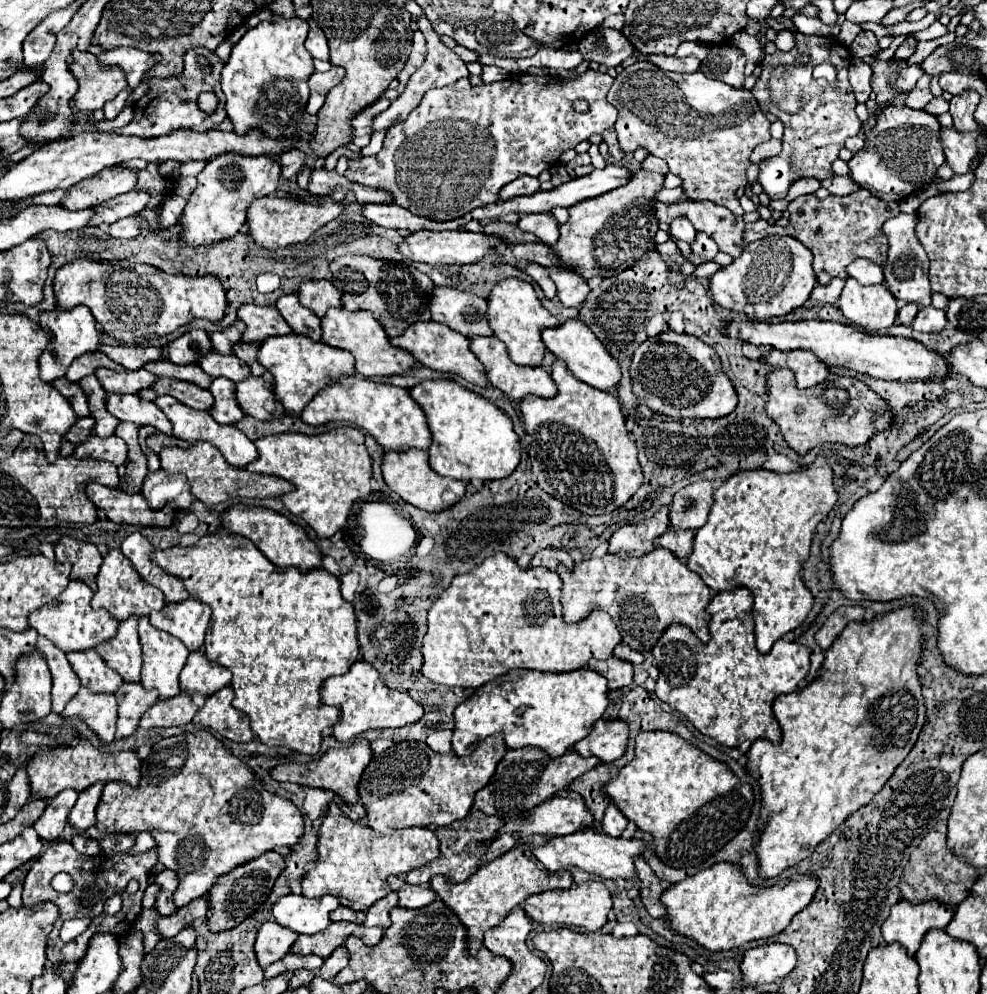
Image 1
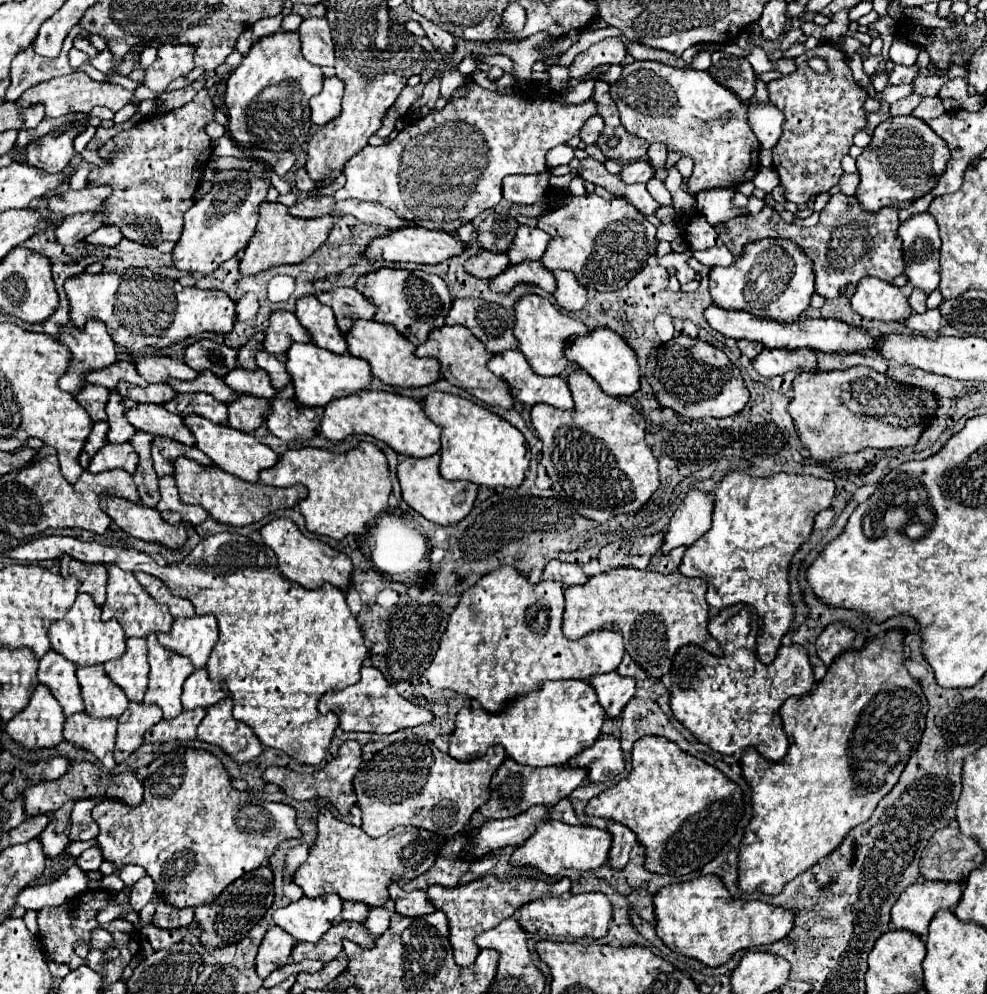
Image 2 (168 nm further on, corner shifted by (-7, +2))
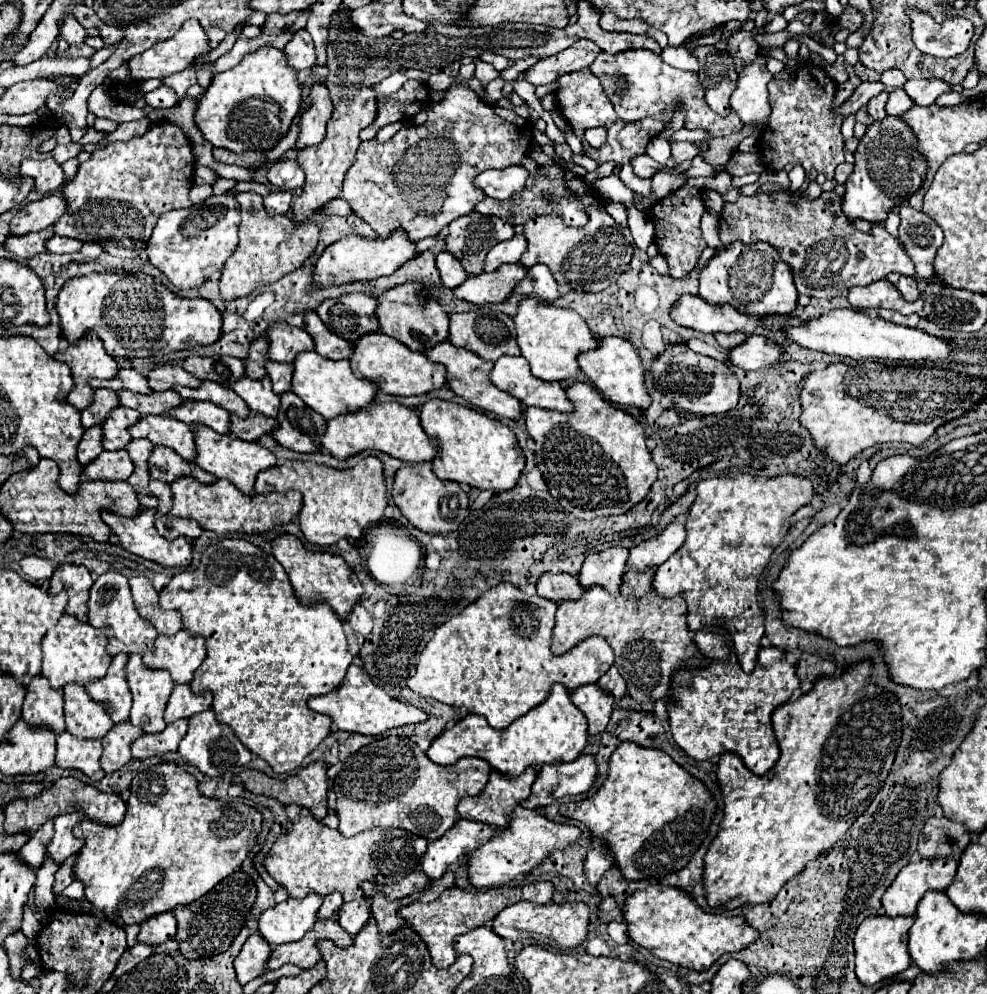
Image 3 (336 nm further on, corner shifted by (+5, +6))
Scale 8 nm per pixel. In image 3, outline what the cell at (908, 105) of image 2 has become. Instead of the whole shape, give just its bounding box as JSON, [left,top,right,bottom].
[866,93,888,121]

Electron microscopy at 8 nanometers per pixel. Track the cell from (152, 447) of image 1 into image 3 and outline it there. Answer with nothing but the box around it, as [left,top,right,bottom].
[148,447,216,483]

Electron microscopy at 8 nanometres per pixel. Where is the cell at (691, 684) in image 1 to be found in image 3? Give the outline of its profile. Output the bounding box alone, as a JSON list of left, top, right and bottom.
[668,629,800,775]

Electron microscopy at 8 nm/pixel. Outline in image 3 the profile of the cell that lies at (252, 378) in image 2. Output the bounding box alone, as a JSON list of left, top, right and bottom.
[232,377,280,417]

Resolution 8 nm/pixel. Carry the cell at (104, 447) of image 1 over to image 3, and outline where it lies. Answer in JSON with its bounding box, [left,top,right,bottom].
[80,449,134,481]

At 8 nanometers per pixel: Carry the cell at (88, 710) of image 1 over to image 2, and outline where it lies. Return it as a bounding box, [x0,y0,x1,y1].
[64,711,118,769]

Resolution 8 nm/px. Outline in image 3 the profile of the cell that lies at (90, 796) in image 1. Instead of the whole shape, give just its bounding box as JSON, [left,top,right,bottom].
[46,813,84,865]

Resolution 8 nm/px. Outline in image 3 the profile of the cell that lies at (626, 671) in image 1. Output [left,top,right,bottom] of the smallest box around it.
[570,683,614,735]

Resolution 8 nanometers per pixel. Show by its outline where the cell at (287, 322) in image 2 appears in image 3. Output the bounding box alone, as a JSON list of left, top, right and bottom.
[268,323,314,363]

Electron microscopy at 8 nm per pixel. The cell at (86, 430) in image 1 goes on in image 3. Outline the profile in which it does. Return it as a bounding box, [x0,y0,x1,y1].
[78,427,102,465]

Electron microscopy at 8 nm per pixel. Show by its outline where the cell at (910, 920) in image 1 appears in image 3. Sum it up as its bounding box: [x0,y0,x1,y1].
[882,857,958,917]

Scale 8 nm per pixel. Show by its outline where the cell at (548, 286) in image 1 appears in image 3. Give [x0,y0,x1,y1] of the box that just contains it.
[454,265,526,305]

